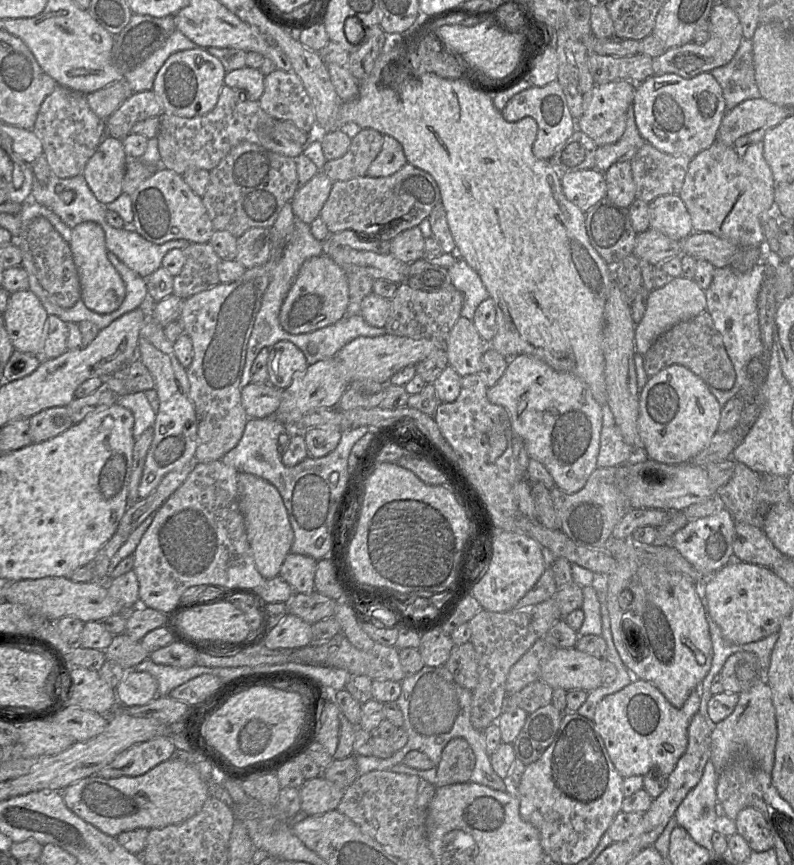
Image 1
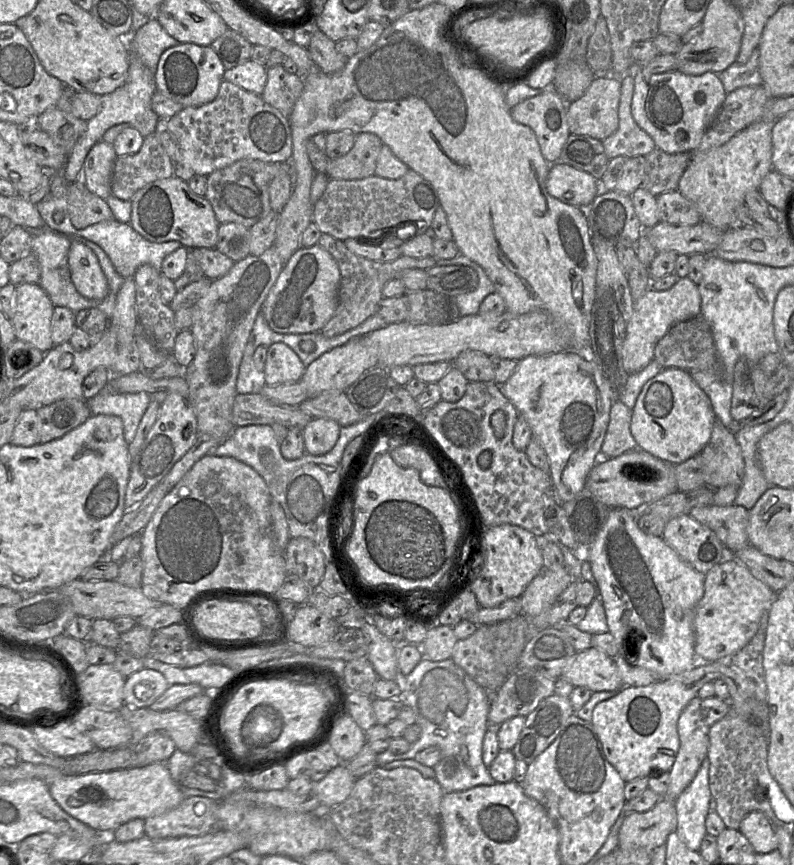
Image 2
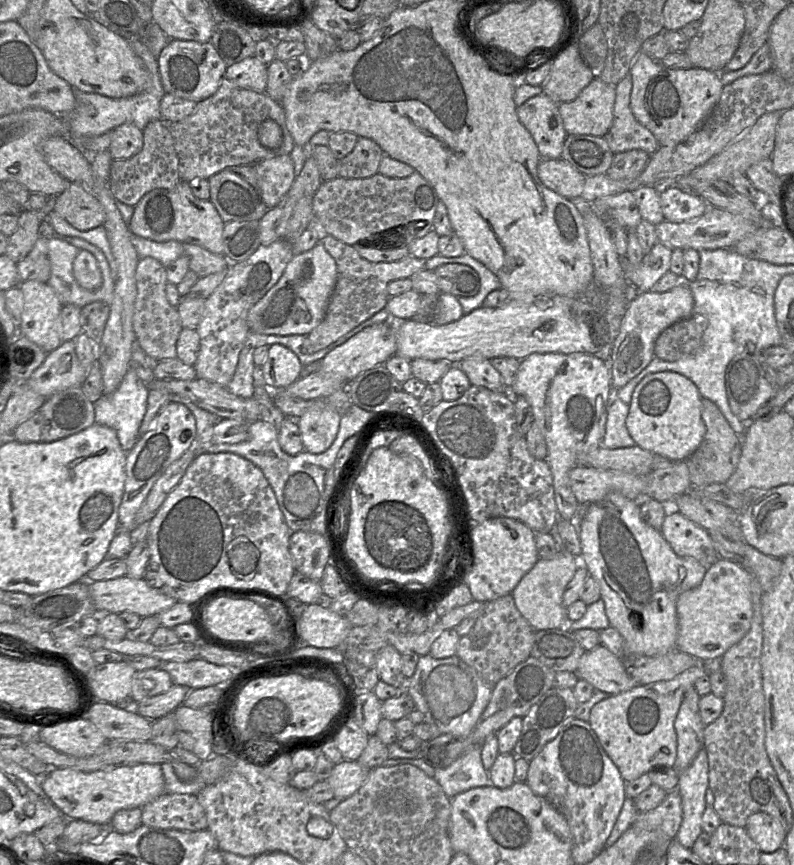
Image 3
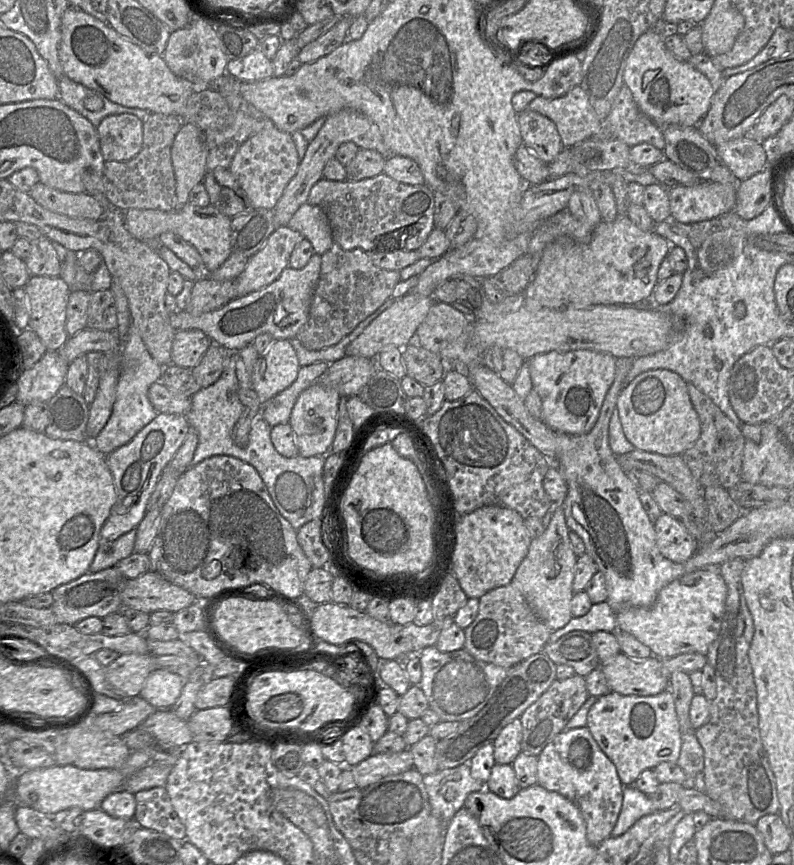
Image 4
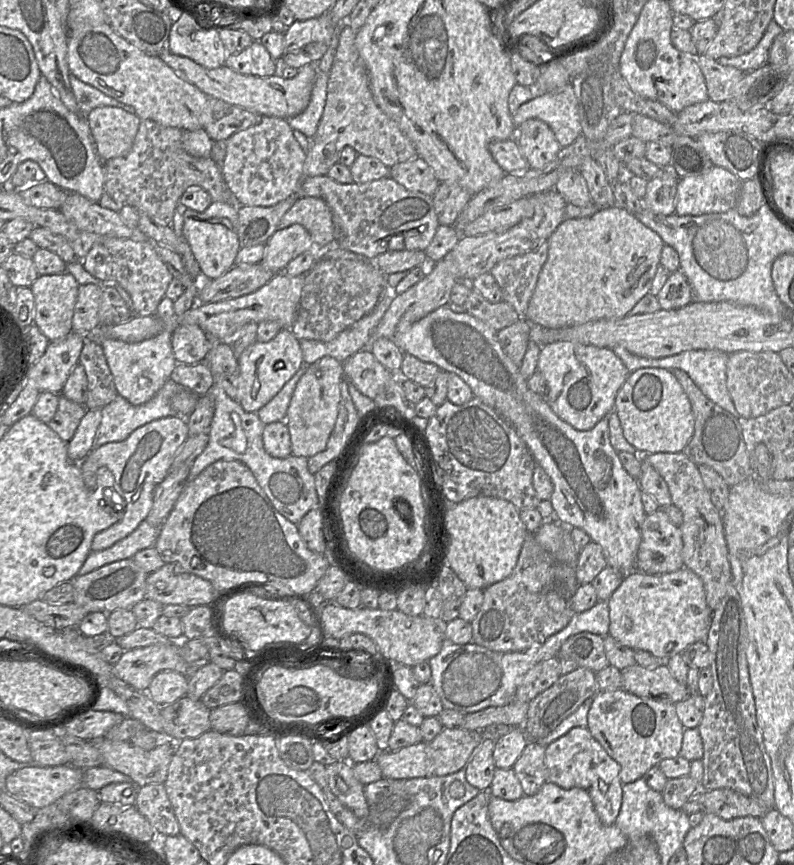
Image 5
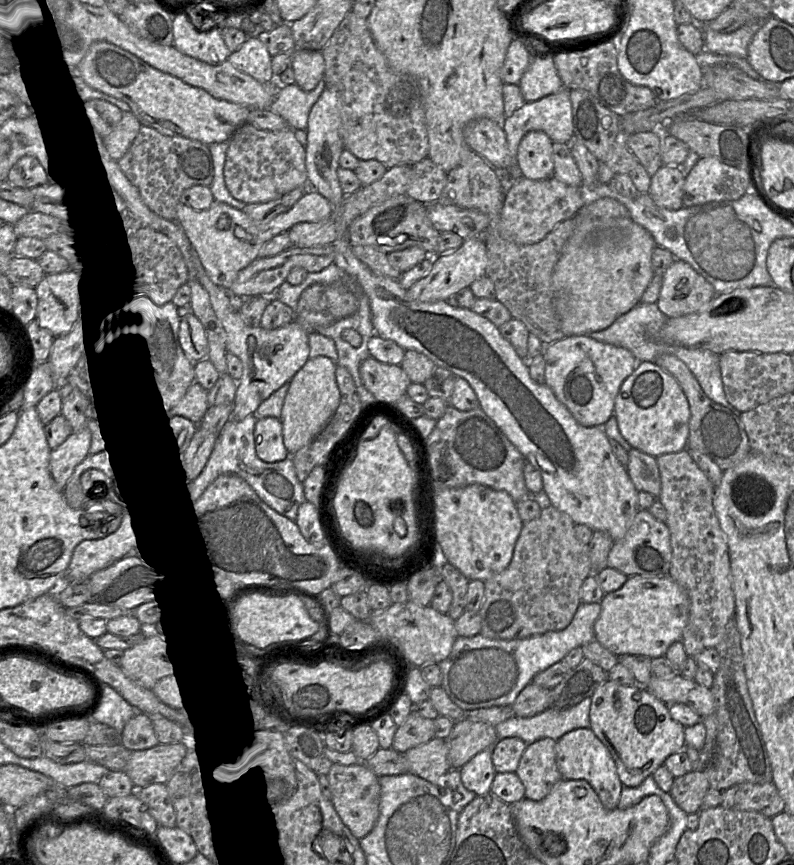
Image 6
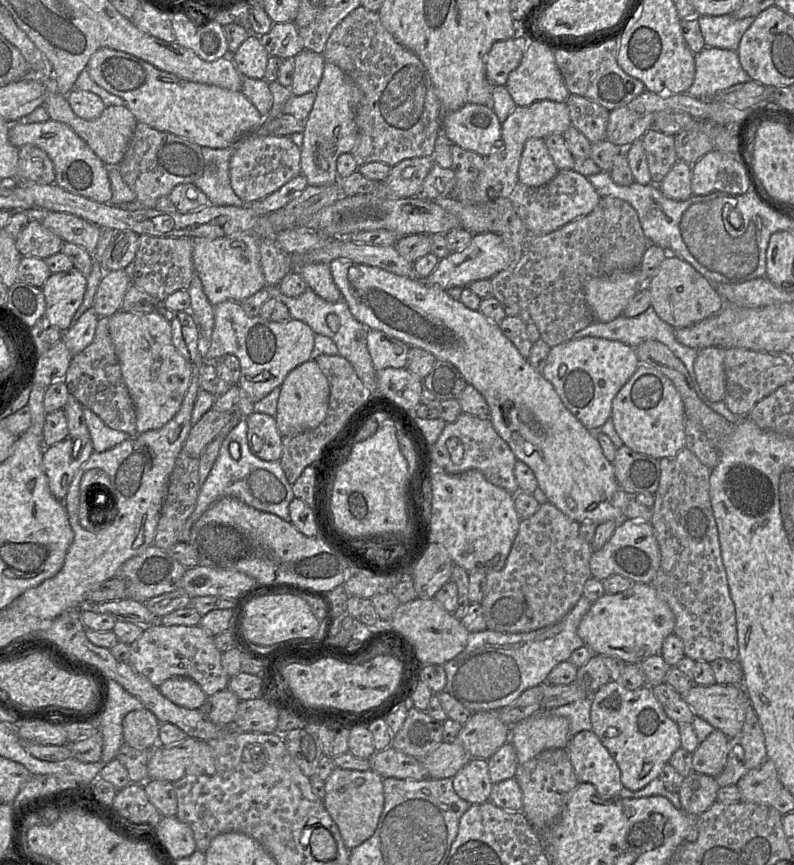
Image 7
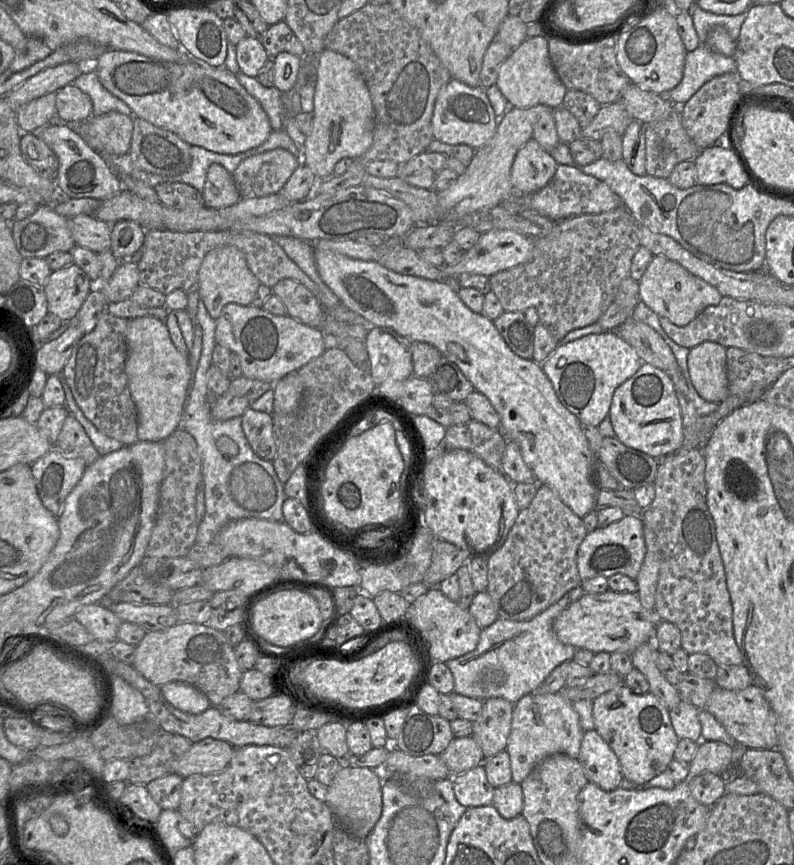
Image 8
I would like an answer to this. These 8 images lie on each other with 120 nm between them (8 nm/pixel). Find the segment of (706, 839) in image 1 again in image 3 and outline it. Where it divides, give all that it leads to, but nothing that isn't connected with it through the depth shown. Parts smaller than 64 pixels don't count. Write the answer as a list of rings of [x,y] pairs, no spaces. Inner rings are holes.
[[[702,748],[693,762],[683,771],[679,772],[677,790],[682,799],[682,822],[675,837],[683,847],[691,849],[698,836],[702,833],[702,815],[707,807],[706,790],[709,787],[707,751]]]

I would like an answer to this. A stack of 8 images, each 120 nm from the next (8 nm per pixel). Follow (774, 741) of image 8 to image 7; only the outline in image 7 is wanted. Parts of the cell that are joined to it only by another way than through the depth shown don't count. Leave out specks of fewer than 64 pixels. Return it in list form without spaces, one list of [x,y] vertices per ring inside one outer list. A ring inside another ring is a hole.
[[[715,683],[710,686],[700,686],[694,684],[686,694],[681,696],[692,708],[695,715],[704,719],[728,738],[734,737],[741,731],[747,711],[749,708],[753,708],[741,685]]]

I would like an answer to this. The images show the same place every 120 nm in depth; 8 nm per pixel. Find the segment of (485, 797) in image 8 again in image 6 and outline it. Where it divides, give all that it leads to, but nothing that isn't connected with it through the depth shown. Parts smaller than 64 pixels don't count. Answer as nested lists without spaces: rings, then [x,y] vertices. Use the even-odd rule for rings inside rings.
[[[491,749],[477,753],[460,769],[461,781],[466,789],[481,796],[491,792],[496,771],[492,763]]]

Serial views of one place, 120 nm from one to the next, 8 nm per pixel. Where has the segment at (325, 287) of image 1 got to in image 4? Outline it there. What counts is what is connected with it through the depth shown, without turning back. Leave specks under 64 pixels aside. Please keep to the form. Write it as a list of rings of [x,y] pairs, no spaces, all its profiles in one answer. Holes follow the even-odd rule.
[[[314,253],[302,269],[285,268],[281,275],[263,289],[237,297],[221,308],[198,316],[186,310],[170,314],[170,325],[177,332],[198,329],[212,341],[232,353],[252,344],[261,334],[269,334],[274,340],[294,339],[308,318],[313,294],[321,269],[321,255]]]

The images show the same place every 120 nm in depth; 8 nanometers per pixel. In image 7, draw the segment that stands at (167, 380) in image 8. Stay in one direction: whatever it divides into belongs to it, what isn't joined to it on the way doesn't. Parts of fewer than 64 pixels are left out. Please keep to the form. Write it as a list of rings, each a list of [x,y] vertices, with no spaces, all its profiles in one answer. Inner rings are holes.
[[[119,310],[109,317],[108,328],[123,380],[133,401],[136,432],[163,427],[179,411],[191,377],[191,363],[183,358],[173,345],[171,324],[158,311],[133,313]]]

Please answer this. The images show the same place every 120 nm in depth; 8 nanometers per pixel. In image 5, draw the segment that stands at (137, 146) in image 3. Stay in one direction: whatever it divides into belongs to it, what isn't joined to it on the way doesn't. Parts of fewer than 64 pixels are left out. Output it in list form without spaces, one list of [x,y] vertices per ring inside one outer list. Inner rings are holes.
[[[101,106],[92,109],[86,121],[96,153],[105,162],[131,150],[141,119],[118,107]]]

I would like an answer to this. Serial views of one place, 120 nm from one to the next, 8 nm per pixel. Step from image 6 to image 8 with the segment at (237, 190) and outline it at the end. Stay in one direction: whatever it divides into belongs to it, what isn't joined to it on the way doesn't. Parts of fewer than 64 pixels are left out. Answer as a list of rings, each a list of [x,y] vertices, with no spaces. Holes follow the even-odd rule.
[[[277,148],[244,159],[232,177],[242,198],[279,193],[302,163],[289,151]]]

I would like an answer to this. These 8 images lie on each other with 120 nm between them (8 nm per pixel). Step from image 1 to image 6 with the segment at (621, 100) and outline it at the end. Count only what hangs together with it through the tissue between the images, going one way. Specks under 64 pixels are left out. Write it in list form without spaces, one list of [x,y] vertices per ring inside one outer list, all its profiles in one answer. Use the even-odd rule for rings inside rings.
[[[563,87],[559,92],[533,102],[527,102],[506,118],[502,126],[511,156],[517,157],[522,138],[530,131],[543,131],[553,142],[570,144],[574,140],[573,110],[570,90]]]

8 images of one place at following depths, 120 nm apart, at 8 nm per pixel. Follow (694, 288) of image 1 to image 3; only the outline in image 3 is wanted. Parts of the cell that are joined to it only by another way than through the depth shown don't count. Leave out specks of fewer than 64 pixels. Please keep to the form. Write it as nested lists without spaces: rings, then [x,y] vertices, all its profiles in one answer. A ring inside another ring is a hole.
[[[684,282],[665,293],[641,292],[630,302],[609,356],[614,392],[623,388],[650,364],[655,357],[655,343],[660,334],[677,322],[690,318],[693,308],[693,294]]]

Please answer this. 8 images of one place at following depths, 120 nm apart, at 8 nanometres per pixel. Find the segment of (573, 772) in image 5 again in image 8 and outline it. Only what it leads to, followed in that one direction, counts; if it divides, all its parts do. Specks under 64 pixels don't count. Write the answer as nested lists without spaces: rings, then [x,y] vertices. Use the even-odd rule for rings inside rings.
[[[595,729],[584,732],[578,761],[590,783],[604,791],[619,788],[624,778],[619,760]]]

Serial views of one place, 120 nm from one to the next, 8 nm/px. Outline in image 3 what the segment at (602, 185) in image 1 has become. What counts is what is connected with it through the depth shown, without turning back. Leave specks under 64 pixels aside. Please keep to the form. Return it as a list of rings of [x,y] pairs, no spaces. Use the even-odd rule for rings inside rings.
[[[562,158],[541,159],[538,176],[547,188],[570,200],[582,195],[587,177]]]

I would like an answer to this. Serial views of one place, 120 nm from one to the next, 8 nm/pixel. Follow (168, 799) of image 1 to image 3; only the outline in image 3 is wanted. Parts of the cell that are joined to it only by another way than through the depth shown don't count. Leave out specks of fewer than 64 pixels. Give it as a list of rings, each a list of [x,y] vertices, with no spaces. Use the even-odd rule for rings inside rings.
[[[161,764],[121,765],[92,772],[69,767],[51,768],[38,778],[43,791],[63,817],[108,826],[117,811],[142,808],[165,791]]]

